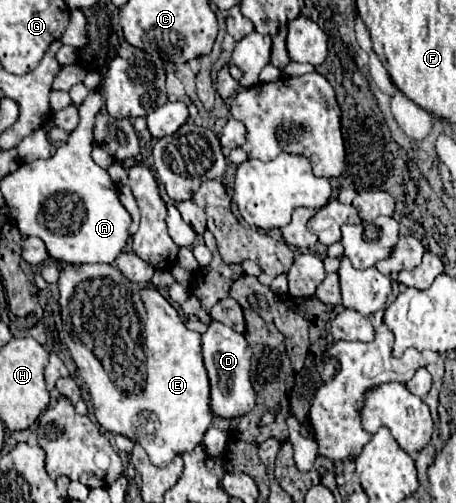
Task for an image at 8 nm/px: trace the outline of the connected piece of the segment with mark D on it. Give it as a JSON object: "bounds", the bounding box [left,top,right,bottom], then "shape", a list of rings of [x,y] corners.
{"bounds":[202,322,256,420],"shape":[[[212,322],[202,334],[202,354],[204,366],[210,378],[210,410],[214,416],[232,420],[250,414],[256,406],[256,392],[250,384],[250,358],[252,350],[246,338],[222,322]]]}

